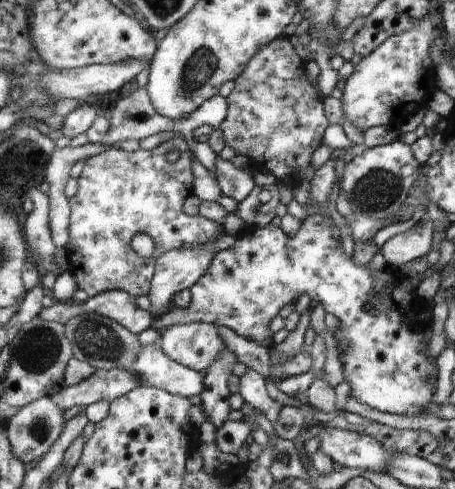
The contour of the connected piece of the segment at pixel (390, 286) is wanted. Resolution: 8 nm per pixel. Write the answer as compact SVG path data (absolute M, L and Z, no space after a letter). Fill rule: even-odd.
M323 214L308 216L294 237L287 236L281 227L271 223L254 229L236 237L232 246L217 253L205 276L189 289L191 302L187 308L173 307L166 313L152 316L148 320L148 312L135 304L136 297L125 291L112 290L89 297L83 302L56 301L53 306L44 306L39 318L57 321L63 325L79 314L101 314L119 322L121 326L138 335L145 325L162 333L173 325L209 323L229 328L235 334L270 349L275 345L275 330L271 330L271 326L275 326L275 318L283 314L283 306L291 306L301 294L307 294L311 301L319 302L326 313L331 312L341 322L341 328L335 330L333 336L337 342L339 361L343 366L343 380L351 386L349 397L353 396L357 402L380 412L403 414L409 417L426 414L427 406L431 404L437 393L435 370L438 369L438 363L432 363L432 359L435 358L429 357L427 350L426 334L430 330L430 322L424 319L421 305L412 304L410 307L401 307L391 298L396 280L399 278L398 272L388 265L372 271L369 264L361 264L361 266L357 264L353 258L345 254L339 238L335 238L335 230L331 230L329 217Z

